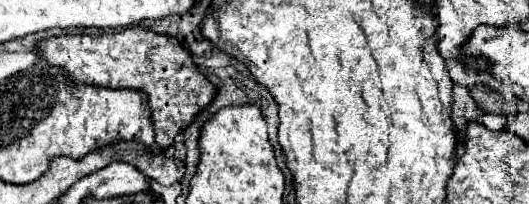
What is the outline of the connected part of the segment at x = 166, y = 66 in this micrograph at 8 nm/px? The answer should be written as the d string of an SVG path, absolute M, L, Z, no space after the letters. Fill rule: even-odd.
M140 25L104 35L50 37L36 45L36 53L42 63L66 69L74 85L144 91L148 95L148 107L160 149L170 147L176 133L184 129L216 93L216 87L198 71L194 59L186 53L186 49L182 49L176 37L160 35Z

